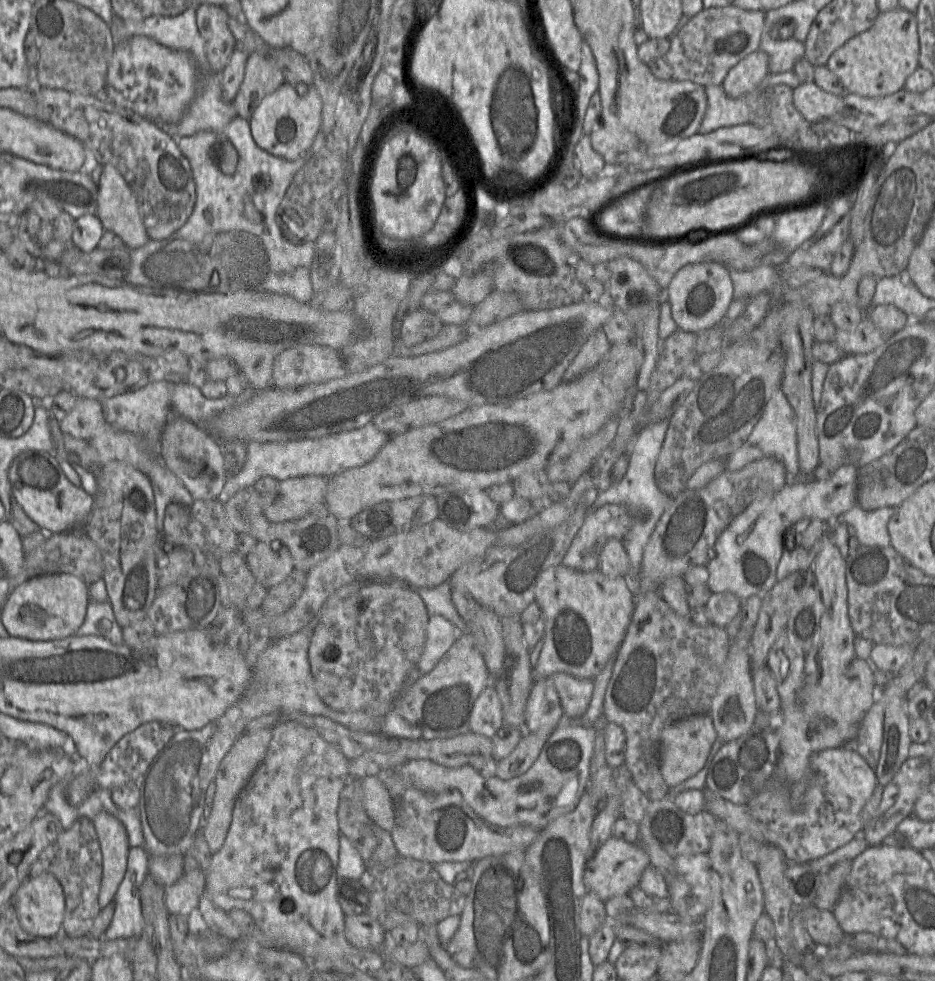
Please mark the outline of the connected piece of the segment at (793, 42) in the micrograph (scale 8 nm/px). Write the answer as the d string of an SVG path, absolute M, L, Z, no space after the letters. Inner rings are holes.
M766 29L765 32L762 32L760 50L768 55L770 74L793 71L795 63L805 57L804 43L794 38L775 40L771 37L770 29Z

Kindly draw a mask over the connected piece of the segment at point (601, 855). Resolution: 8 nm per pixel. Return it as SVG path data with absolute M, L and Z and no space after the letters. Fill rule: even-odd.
M611 836L587 861L583 881L587 891L595 894L602 901L607 901L614 896L629 894L639 883L643 871L649 865L649 857L642 846Z

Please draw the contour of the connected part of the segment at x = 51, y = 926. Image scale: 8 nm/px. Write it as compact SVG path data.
M50 873L27 878L16 890L11 905L14 906L22 929L38 938L52 938L62 933L65 915L65 896L59 881Z

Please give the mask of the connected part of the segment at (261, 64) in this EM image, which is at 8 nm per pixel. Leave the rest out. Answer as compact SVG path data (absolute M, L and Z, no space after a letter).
M258 52L249 53L243 82L232 102L236 116L249 121L261 101L284 82L273 59Z

